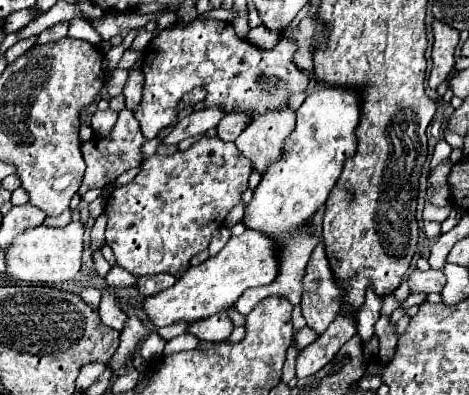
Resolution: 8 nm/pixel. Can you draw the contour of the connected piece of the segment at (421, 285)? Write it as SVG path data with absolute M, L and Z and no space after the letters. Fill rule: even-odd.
M415 268L409 276L407 276L407 284L411 288L411 292L441 292L445 286L445 274L443 270L419 270Z

